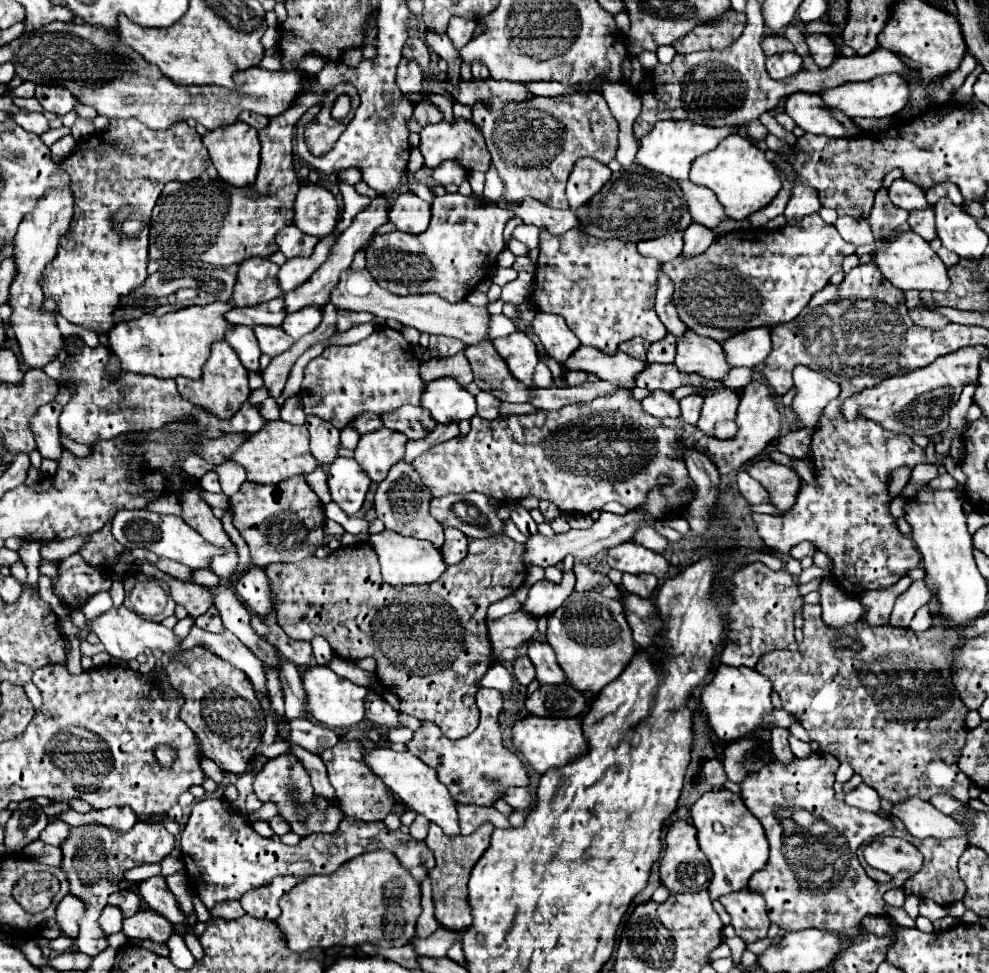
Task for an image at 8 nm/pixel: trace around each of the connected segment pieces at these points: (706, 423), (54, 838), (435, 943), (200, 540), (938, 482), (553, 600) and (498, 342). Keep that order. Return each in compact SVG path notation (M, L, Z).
M718 389L718 391L714 391L712 395L704 397L704 407L702 407L698 427L704 433L712 435L714 423L736 417L738 403L740 403L740 393L736 389Z
M50 821L50 823L46 825L46 829L42 831L40 839L42 839L44 843L48 843L48 845L60 845L60 843L64 843L64 839L68 837L68 827L70 827L70 825L66 825L66 823L62 823L62 821Z
M440 927L436 933L432 933L430 937L414 937L412 939L412 947L416 949L418 955L432 955L432 957L444 957L448 953L448 947L456 941L460 941L464 935L464 931L444 931L444 927Z
M144 509L136 511L118 511L116 517L112 519L112 533L114 537L126 547L126 549L146 549L154 551L156 555L164 555L168 559L174 559L178 563L188 565L190 569L210 569L212 557L224 555L226 551L220 547L210 545L200 533L192 531L182 517L178 515L158 515L158 513L148 513Z
M948 473L944 475L938 475L934 481L930 481L930 485L934 489L958 489L958 481L954 477L950 477Z
M566 573L560 583L550 583L548 579L538 581L530 587L530 593L522 603L522 609L536 619L548 617L566 601L566 597L572 591L574 591L574 573Z
M516 331L508 337L494 339L494 349L504 359L514 379L530 387L532 373L538 363L538 351L536 351L536 345L530 341L530 337L522 331Z

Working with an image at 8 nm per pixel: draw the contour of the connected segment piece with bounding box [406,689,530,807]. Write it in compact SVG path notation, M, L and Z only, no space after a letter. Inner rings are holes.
M478 689L475 698L480 711L480 722L472 735L450 741L434 723L426 721L418 731L414 731L406 747L424 765L436 769L438 779L448 787L456 803L492 807L498 799L506 795L510 787L528 787L530 777L522 759L518 759L518 755L502 745L502 733L498 723L498 715L502 711L502 695L496 689Z

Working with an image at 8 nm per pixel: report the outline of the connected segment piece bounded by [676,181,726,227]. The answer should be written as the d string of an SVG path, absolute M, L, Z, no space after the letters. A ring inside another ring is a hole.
M676 181L676 183L680 185L680 189L686 195L692 223L698 223L704 227L714 227L714 225L718 225L718 221L726 219L724 209L720 207L720 201L708 187L702 187L702 185L696 185L690 181Z

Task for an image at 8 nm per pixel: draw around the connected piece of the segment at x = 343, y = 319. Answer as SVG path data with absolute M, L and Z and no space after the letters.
M338 311L338 331L346 331L354 325L372 321L372 315L368 313L352 313L352 311Z

